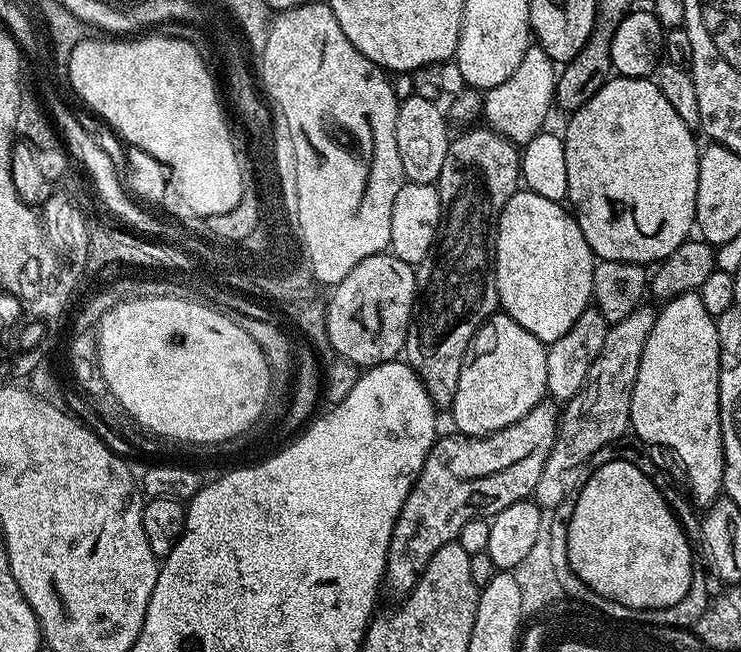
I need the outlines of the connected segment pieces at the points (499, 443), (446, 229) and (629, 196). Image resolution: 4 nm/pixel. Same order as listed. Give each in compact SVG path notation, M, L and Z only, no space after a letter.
M545 398L538 406L534 406L534 410L530 410L530 414L489 436L451 434L441 435L437 439L394 522L394 534L390 538L388 561L384 567L383 587L387 591L389 588L399 594L411 592L420 581L420 575L426 570L432 555L442 550L444 544L453 543L466 522L496 516L506 510L506 506L514 506L514 502L529 499L535 493L542 466L546 466L546 458L550 458L550 450L554 448L560 413L561 409L551 399Z
M481 126L451 137L445 162L438 181L441 202L440 225L432 248L416 268L416 302L412 309L412 321L402 353L403 359L418 374L437 406L451 405L452 395L458 386L458 374L470 342L484 321L497 311L496 274L494 271L494 245L498 218L521 187L521 149L494 129Z
M617 75L607 82L594 94L594 98L587 100L582 107L567 117L566 127L562 132L564 149L566 150L566 182L568 183L567 203L574 213L578 226L590 246L593 257L600 260L617 260L618 262L634 262L645 266L655 265L664 260L682 242L693 235L696 222L696 199L698 198L698 162L700 161L701 145L696 144L697 133L682 122L677 111L670 106L662 91L651 79L638 77L624 77Z

